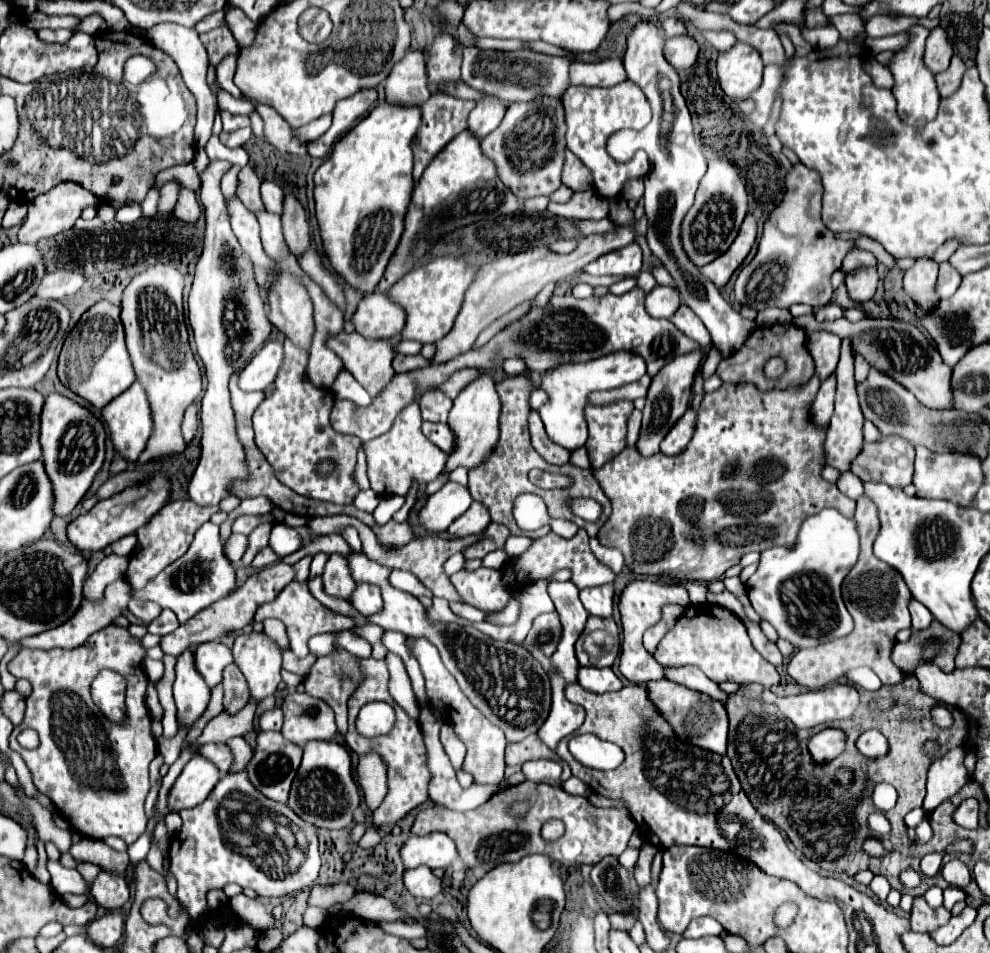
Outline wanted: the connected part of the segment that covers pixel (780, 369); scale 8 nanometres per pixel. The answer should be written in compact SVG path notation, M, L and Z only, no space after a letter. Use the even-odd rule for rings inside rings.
M774 357L774 359L770 359L770 361L766 363L766 375L772 377L772 379L780 377L780 375L784 373L784 369L786 369L786 365L784 365L784 361L782 361L780 357Z

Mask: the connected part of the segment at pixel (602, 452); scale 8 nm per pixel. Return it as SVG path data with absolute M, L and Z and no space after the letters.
M628 399L608 405L586 405L584 415L588 423L586 451L592 467L602 467L612 455L618 455L626 447L626 421L634 409Z

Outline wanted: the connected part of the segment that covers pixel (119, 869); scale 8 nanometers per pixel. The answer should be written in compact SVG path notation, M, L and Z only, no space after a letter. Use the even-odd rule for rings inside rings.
M84 837L80 843L70 847L70 853L76 861L88 861L98 865L104 871L112 873L126 873L130 867L128 853L118 853L112 847L108 847L104 841L88 839Z

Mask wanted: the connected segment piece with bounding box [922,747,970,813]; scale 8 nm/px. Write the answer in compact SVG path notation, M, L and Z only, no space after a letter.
M960 747L934 761L928 771L928 793L922 805L924 811L934 811L942 801L952 797L964 783L968 783L968 779L970 777L964 771L964 751Z

